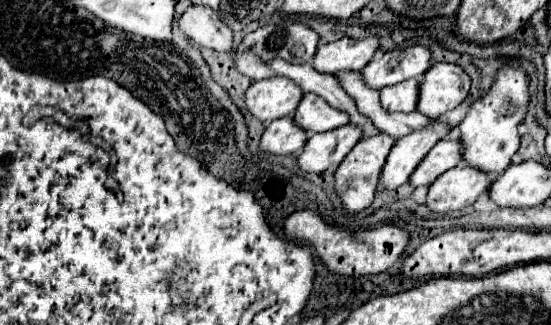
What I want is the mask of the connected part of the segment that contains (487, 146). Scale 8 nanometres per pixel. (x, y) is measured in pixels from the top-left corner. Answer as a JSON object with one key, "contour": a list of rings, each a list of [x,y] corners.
{"contour":[[[506,64],[496,72],[490,90],[484,92],[482,98],[478,98],[476,102],[468,106],[468,114],[458,126],[460,140],[464,140],[464,150],[466,150],[464,162],[466,164],[480,168],[492,176],[502,174],[510,166],[512,156],[520,146],[518,124],[524,122],[528,104],[530,104],[528,86],[530,86],[530,78],[524,72],[524,68]]]}

